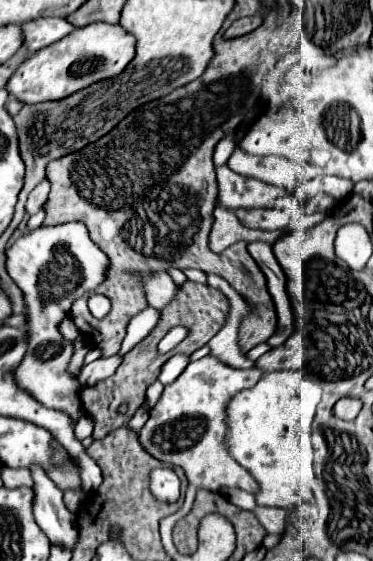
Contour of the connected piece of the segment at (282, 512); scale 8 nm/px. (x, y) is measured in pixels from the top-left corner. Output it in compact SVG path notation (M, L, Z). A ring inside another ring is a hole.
M259 506L255 516L259 518L259 522L267 530L267 534L283 534L289 524L291 510L275 508L275 506Z

